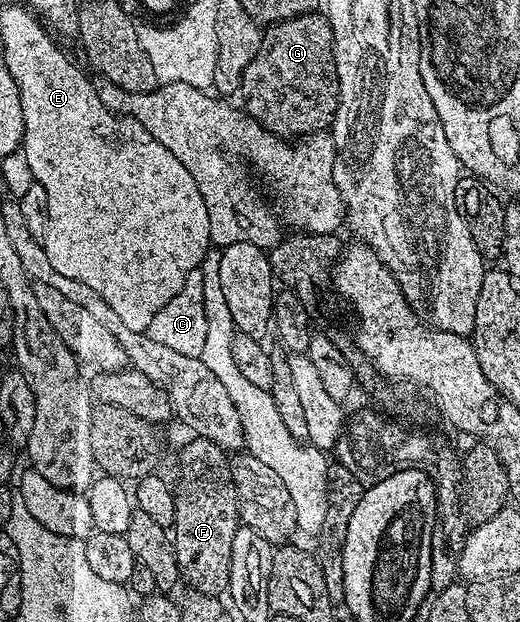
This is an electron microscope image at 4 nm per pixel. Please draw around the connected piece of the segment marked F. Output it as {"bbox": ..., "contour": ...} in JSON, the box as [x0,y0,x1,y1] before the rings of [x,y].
{"bbox":[174,437,241,595],"contour":[[[199,437],[189,438],[189,443],[180,451],[181,495],[176,501],[176,522],[174,542],[176,556],[183,582],[192,586],[197,595],[215,595],[227,592],[230,581],[230,553],[234,553],[234,533],[241,527],[240,514],[236,504],[232,461],[229,452],[223,451],[214,441]]]}

